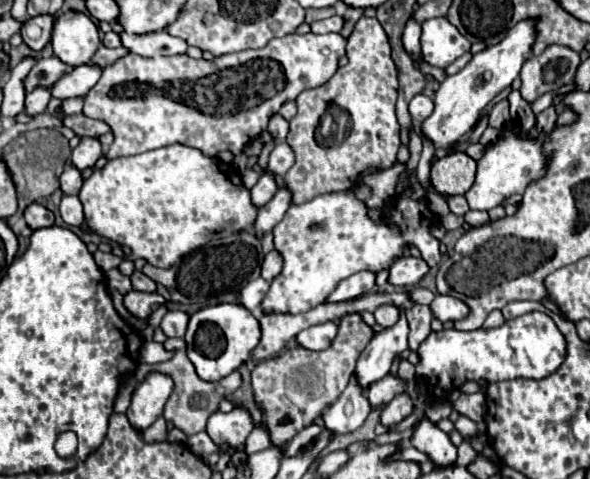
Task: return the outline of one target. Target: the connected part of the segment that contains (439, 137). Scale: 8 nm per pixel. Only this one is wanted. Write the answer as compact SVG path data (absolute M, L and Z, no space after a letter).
M537 17L531 19L523 19L519 21L515 27L511 27L507 31L507 35L495 43L485 47L483 51L475 53L473 59L465 65L465 69L461 69L455 75L445 77L445 81L441 83L441 87L437 89L435 95L435 111L431 117L427 117L423 121L423 133L435 143L435 147L447 147L449 143L461 139L463 135L467 135L481 111L487 107L487 103L499 95L503 89L509 89L513 79L519 77L519 71L523 67L523 63L527 59L531 59L533 55L533 45L537 41Z

